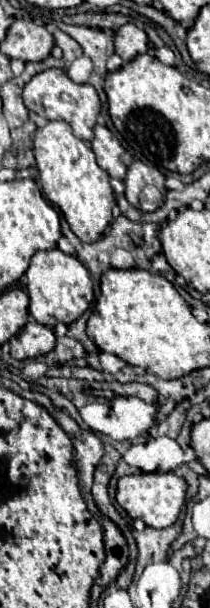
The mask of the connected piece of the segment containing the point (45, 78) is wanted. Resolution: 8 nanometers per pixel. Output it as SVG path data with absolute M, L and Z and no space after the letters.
M47 69L39 75L35 75L23 89L23 101L25 107L29 111L35 111L37 115L55 121L67 121L73 129L73 135L83 139L83 141L91 141L93 139L93 127L97 121L97 115L101 113L101 101L97 91L91 85L77 85L73 83L65 71L61 69Z

